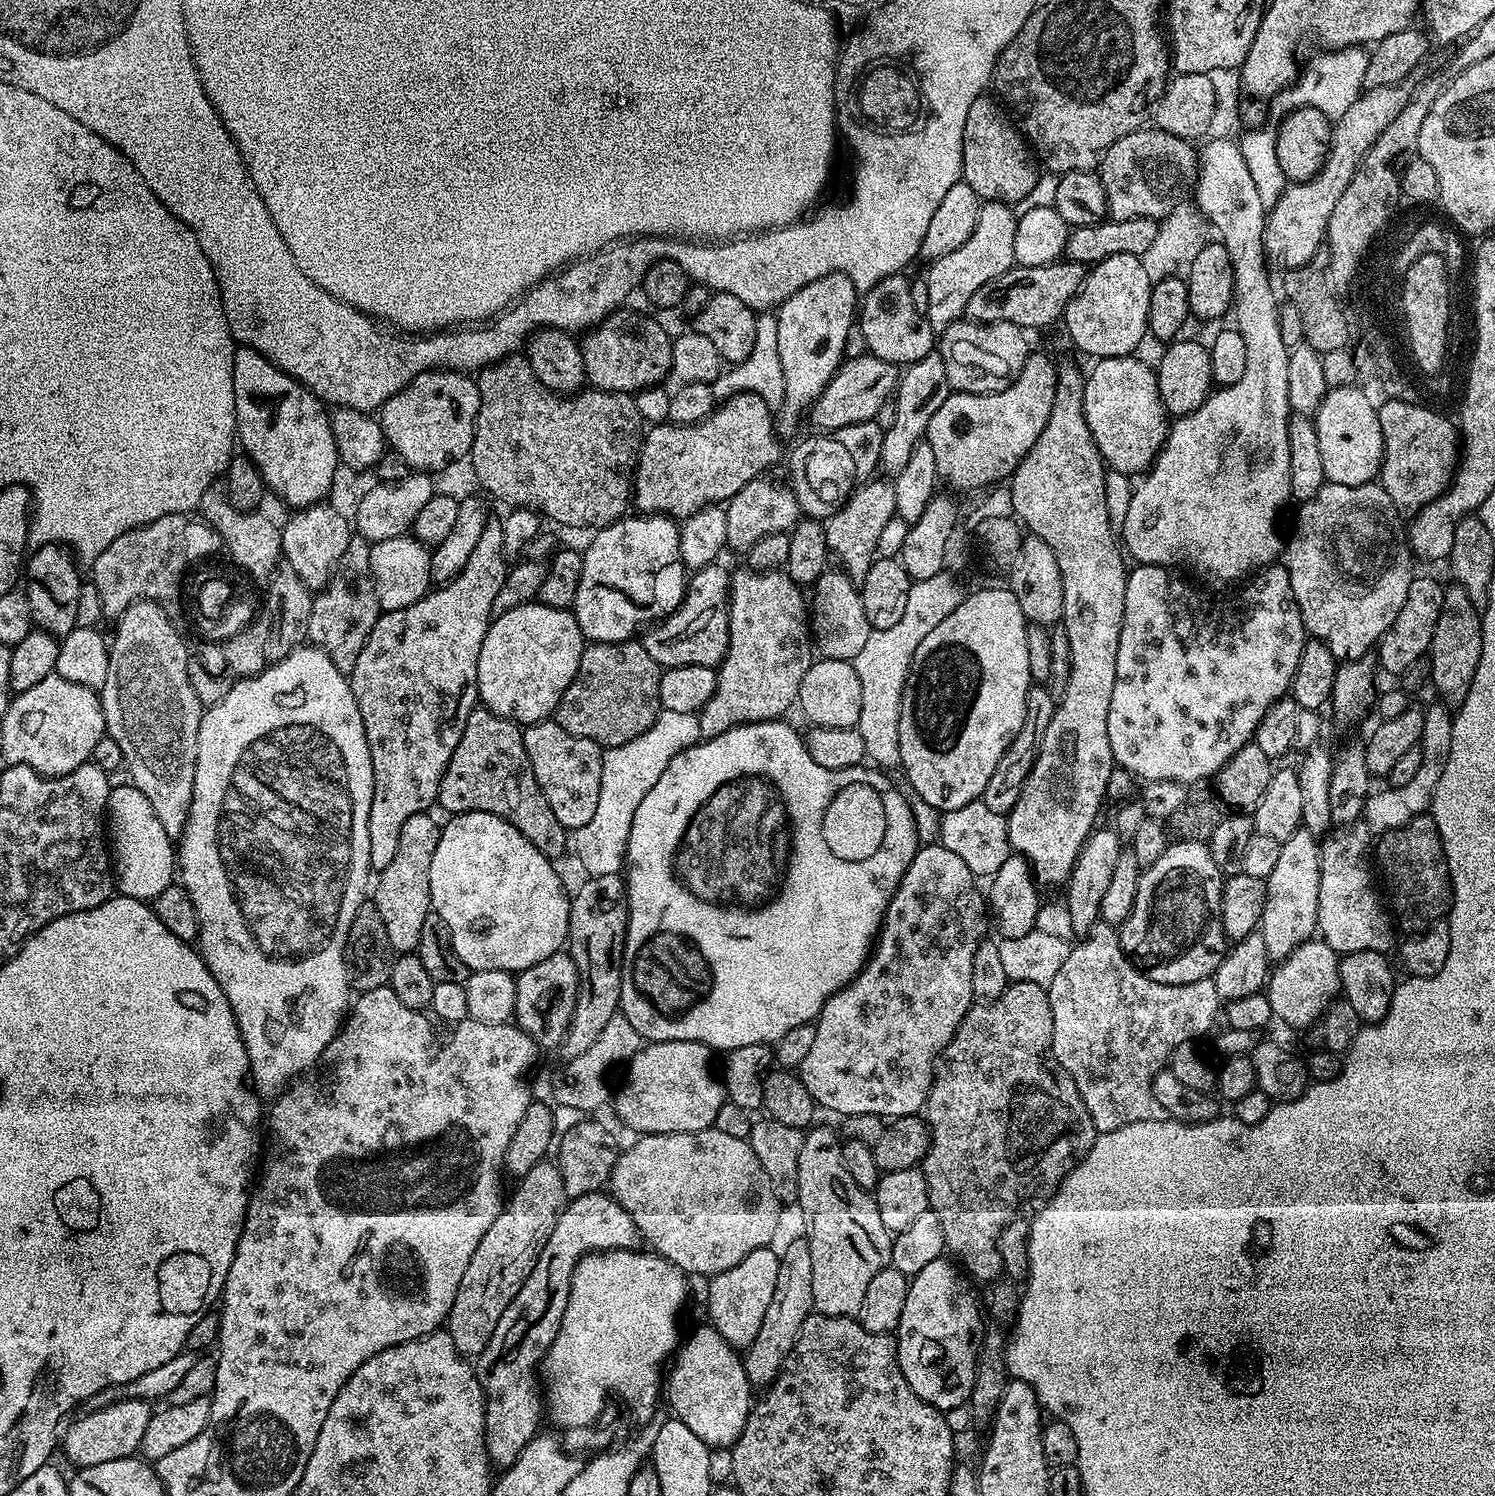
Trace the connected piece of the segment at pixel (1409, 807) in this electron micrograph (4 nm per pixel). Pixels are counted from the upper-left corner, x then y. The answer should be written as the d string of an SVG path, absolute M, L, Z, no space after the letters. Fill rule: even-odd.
M1435 702L1424 713L1423 734L1420 747L1423 750L1423 762L1419 767L1417 777L1409 785L1400 787L1385 787L1382 791L1371 793L1364 807L1363 821L1373 835L1381 836L1386 832L1400 829L1409 824L1414 817L1423 815L1432 804L1433 791L1437 789L1441 771L1449 761L1451 735L1453 733L1451 709L1440 702Z

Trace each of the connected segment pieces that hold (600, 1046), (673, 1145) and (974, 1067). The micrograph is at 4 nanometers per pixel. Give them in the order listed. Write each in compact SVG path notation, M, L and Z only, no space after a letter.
M617 1012L609 1022L606 1022L606 1027L598 1036L598 1040L586 1050L586 1053L573 1056L566 1062L566 1070L554 1088L555 1102L564 1108L584 1112L580 1114L592 1114L592 1111L602 1107L607 1100L609 1103L610 1092L608 1096L608 1084L605 1080L608 1068L620 1062L627 1063L641 1047L642 1041L634 1026L631 1026L624 1015Z
M715 1126L697 1132L671 1132L668 1136L644 1134L636 1138L616 1157L610 1194L630 1214L643 1243L689 1277L717 1276L730 1270L730 1266L738 1266L746 1254L769 1247L782 1211L774 1186L770 1186L770 1178L766 1178L766 1170L762 1170L762 1162L758 1162L758 1154L754 1154L748 1141L722 1134Z
M1030 982L1022 983L1009 983L1008 988L1002 993L997 1000L990 1000L987 1002L973 1003L972 1007L968 1009L968 1012L962 1018L962 1022L958 1026L958 1030L954 1034L952 1041L946 1046L946 1050L940 1055L939 1060L936 1061L936 1071L932 1073L932 1085L928 1091L928 1103L923 1109L922 1116L928 1126L928 1153L924 1155L922 1161L922 1171L926 1178L926 1186L928 1187L928 1207L934 1214L938 1214L938 1222L942 1222L942 1238L944 1239L944 1247L954 1257L955 1263L959 1265L961 1269L969 1277L975 1278L977 1276L980 1280L988 1280L987 1282L995 1282L1001 1279L1002 1272L1000 1267L1003 1266L1004 1260L1000 1257L1000 1235L1004 1232L1004 1227L1008 1224L1008 1219L1011 1218L1012 1212L1016 1212L1019 1208L1034 1208L1032 1210L1039 1209L1041 1206L1048 1203L1049 1200L1055 1196L1056 1192L1060 1189L1060 1183L1070 1175L1075 1169L1076 1165L1081 1160L1086 1158L1086 1154L1094 1146L1096 1137L1098 1135L1094 1122L1092 1121L1092 1115L1086 1110L1086 1106L1082 1102L1082 1098L1078 1094L1078 1090L1074 1086L1074 1082L1070 1078L1070 1074L1062 1065L1056 1063L1052 1055L1052 1035L1054 1034L1054 1018L1052 1017L1052 1011L1050 1010L1050 998L1048 997L1048 989L1043 984L1031 984Z

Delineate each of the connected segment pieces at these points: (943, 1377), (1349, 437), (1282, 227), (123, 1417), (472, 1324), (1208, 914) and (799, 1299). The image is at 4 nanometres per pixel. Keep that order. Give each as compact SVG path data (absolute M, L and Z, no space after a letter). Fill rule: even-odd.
M948 1258L930 1262L925 1269L918 1270L918 1274L911 1277L906 1294L906 1307L902 1310L900 1325L894 1333L896 1359L900 1361L900 1369L910 1390L914 1390L918 1398L945 1414L951 1413L951 1408L960 1408L963 1404L965 1407L969 1403L976 1377L976 1357L980 1354L985 1317L982 1315L982 1304L980 1308L968 1283L969 1277L962 1274L961 1269Z
M1359 386L1329 387L1324 402L1316 412L1318 450L1322 454L1325 481L1342 486L1371 484L1379 477L1384 461L1384 435L1378 422L1378 408L1373 397Z
M1391 84L1382 88L1361 91L1354 106L1350 106L1346 114L1338 117L1332 129L1332 144L1328 148L1324 169L1313 180L1307 180L1302 184L1289 183L1288 189L1277 198L1276 205L1273 208L1271 205L1267 213L1264 225L1264 251L1271 259L1273 256L1274 259L1281 260L1288 270L1299 270L1311 264L1312 259L1317 256L1325 243L1330 214L1334 214L1334 206L1338 206L1338 198L1342 198L1346 186L1350 186L1350 178L1354 178L1364 156L1370 150L1370 146L1374 146L1382 130L1386 130L1386 126L1390 126L1390 122L1394 122L1394 118L1398 118L1398 114L1402 114L1402 110L1408 105L1410 92L1409 89L1406 89L1404 84Z
M120 1400L105 1408L85 1411L85 1416L80 1416L68 1429L65 1427L62 1432L62 1448L64 1444L64 1456L70 1463L76 1464L77 1469L86 1466L98 1466L98 1462L114 1462L118 1458L127 1456L135 1457L140 1450L142 1434L146 1431L146 1422L150 1422L153 1409L146 1400Z
M541 1162L534 1165L525 1176L519 1177L516 1193L511 1193L503 1211L490 1226L474 1252L466 1274L458 1286L454 1306L446 1321L448 1337L465 1358L479 1358L486 1350L502 1314L514 1302L518 1290L530 1278L558 1218L564 1213L566 1197L559 1167L555 1163Z
M1180 840L1169 843L1168 849L1165 850L1162 854L1162 858L1158 858L1158 862L1154 862L1152 865L1150 865L1149 868L1143 869L1143 871L1141 871L1140 877L1138 878L1138 894L1134 898L1134 906L1130 910L1130 914L1126 918L1126 922L1120 925L1118 929L1120 933L1120 944L1122 945L1122 947L1124 947L1124 952L1126 953L1126 955L1128 955L1128 959L1132 961L1132 965L1134 965L1134 967L1138 969L1139 972L1143 972L1144 975L1149 976L1149 978L1154 982L1162 982L1163 984L1189 984L1190 982L1198 982L1199 980L1206 980L1215 977L1216 971L1218 970L1218 966L1224 961L1224 957L1230 947L1230 941L1228 937L1224 935L1224 919L1220 916L1222 914L1222 898L1224 897L1225 879L1225 873L1221 872L1220 868L1214 862L1214 858L1210 854L1210 850L1208 849L1207 843L1204 843L1202 841Z
M799 1238L788 1249L780 1252L780 1265L778 1266L778 1286L774 1286L774 1299L770 1301L770 1307L766 1309L766 1318L762 1318L762 1327L758 1330L758 1338L743 1353L742 1359L744 1369L748 1375L748 1380L753 1386L767 1386L776 1381L776 1376L784 1368L784 1363L788 1361L788 1356L794 1350L798 1342L798 1334L806 1322L806 1318L811 1316L814 1309L814 1265L810 1258L810 1246L807 1239Z

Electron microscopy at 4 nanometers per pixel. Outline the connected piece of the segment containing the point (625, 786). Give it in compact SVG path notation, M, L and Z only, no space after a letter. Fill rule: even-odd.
M661 711L655 722L638 738L617 748L609 748L602 758L602 790L598 794L598 807L594 818L586 826L575 829L574 848L582 867L589 877L617 874L625 867L628 854L630 826L634 810L646 794L662 778L666 766L678 753L684 752L701 739L700 717L697 714L670 714Z

